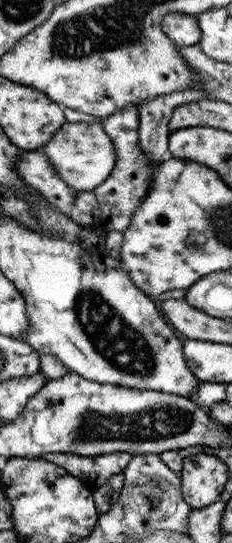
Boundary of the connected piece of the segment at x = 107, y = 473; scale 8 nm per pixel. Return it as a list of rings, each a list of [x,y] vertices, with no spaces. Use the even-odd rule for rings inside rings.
[[[127,452],[100,453],[94,457],[72,454],[49,453],[37,457],[63,468],[70,476],[77,478],[88,491],[103,485],[111,476],[121,474],[130,462],[132,454]]]

